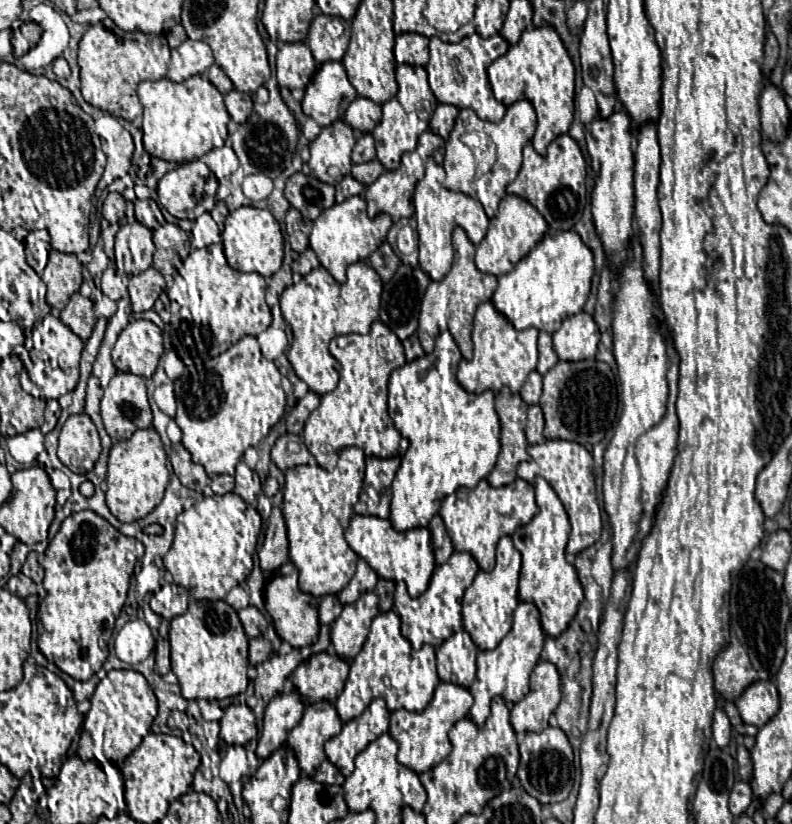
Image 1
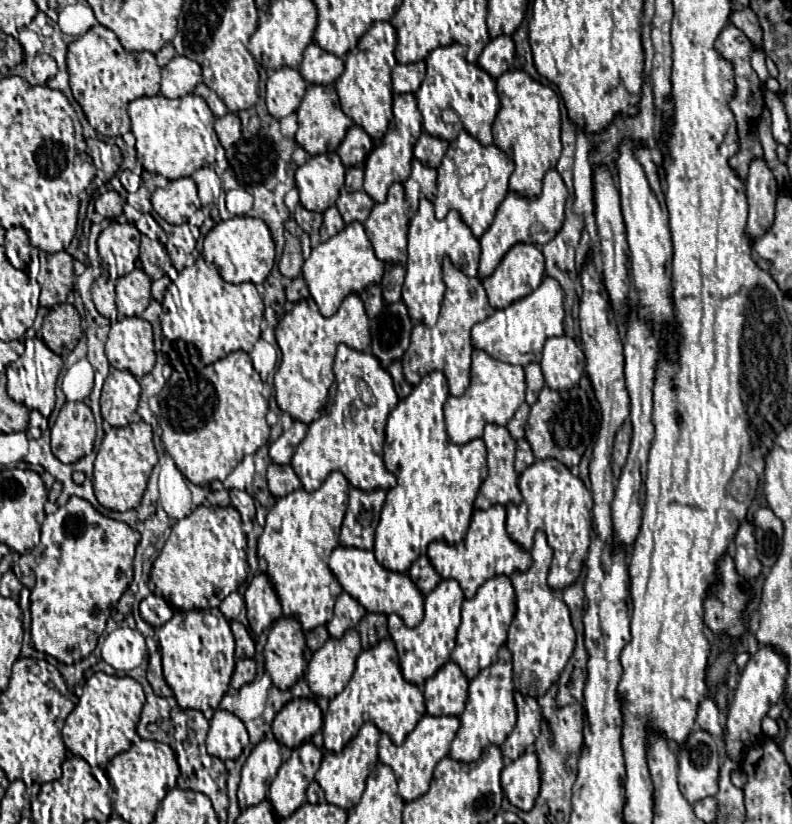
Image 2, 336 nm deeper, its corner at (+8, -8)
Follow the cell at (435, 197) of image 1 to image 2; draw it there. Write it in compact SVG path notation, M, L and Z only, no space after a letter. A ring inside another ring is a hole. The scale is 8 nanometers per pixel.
M421 199L421 205L415 217L409 223L407 236L407 275L403 285L403 303L409 309L413 321L423 321L427 327L435 327L441 299L445 293L445 284L441 277L443 257L449 257L455 267L463 269L469 277L477 277L481 245L471 229L461 221L457 211L449 211L443 221L435 217L435 207L429 199Z

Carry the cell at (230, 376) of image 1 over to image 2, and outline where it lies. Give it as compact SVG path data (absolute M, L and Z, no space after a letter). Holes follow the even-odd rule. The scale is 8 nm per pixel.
M243 351L229 353L227 357L195 371L185 371L181 375L179 371L173 371L163 397L161 397L161 439L167 449L167 453L173 457L177 469L193 483L193 485L207 485L215 479L225 481L225 477L235 469L235 465L245 457L253 455L259 447L269 443L269 425L265 421L267 415L267 399L261 395L263 381L259 373L255 373L251 359Z

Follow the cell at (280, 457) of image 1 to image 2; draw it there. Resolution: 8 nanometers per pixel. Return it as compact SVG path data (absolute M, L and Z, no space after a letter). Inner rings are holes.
M271 463L267 469L267 481L269 481L269 489L275 497L283 497L283 495L301 487L301 481L295 475L291 465Z

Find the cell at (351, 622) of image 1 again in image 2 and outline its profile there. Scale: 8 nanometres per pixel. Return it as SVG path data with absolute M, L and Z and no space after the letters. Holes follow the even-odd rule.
M347 629L343 637L329 639L317 649L307 667L307 683L317 697L335 697L343 691L343 685L355 671L355 657L361 653L361 641L357 629Z

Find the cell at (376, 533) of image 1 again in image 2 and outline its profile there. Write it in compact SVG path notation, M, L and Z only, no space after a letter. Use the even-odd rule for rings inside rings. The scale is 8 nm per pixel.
M339 545L331 553L329 567L331 567L333 575L337 577L337 581L341 583L341 587L351 597L355 597L367 611L385 613L385 615L397 613L405 621L407 627L415 627L423 619L423 613L425 613L423 611L423 593L417 589L417 585L409 579L407 573L389 571L383 565L379 565L373 551Z

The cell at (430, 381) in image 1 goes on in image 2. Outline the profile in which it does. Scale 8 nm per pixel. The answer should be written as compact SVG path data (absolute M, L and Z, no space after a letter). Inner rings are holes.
M431 371L421 379L419 385L413 387L413 391L405 399L397 403L397 407L391 411L387 419L383 459L385 459L385 467L397 477L397 485L387 491L387 501L381 511L381 521L377 525L375 549L373 549L377 561L385 569L399 571L399 573L407 571L411 563L427 551L427 545L431 541L447 541L451 545L461 541L471 521L473 503L475 503L479 485L487 477L483 439L477 437L465 445L455 445L447 437L447 429L443 421L443 405L447 395L449 395L449 385L443 371Z

